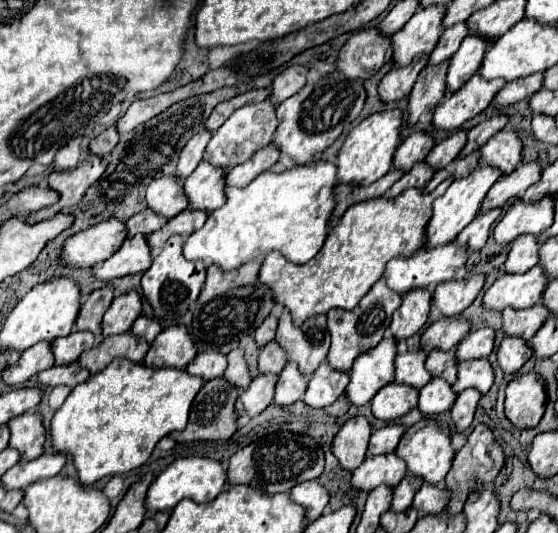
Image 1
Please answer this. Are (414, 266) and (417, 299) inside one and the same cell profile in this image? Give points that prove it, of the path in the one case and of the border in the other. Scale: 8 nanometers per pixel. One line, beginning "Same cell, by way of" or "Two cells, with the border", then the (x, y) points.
Two cells, with the border (402, 297), (404, 297), (407, 293), (410, 293), (412, 290), (426, 289), (433, 293)

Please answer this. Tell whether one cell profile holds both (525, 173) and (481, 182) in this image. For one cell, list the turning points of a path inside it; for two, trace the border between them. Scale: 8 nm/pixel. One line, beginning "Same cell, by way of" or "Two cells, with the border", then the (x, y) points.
Two cells, with the border (479, 215), (486, 194), (498, 181), (498, 178), (503, 175)

